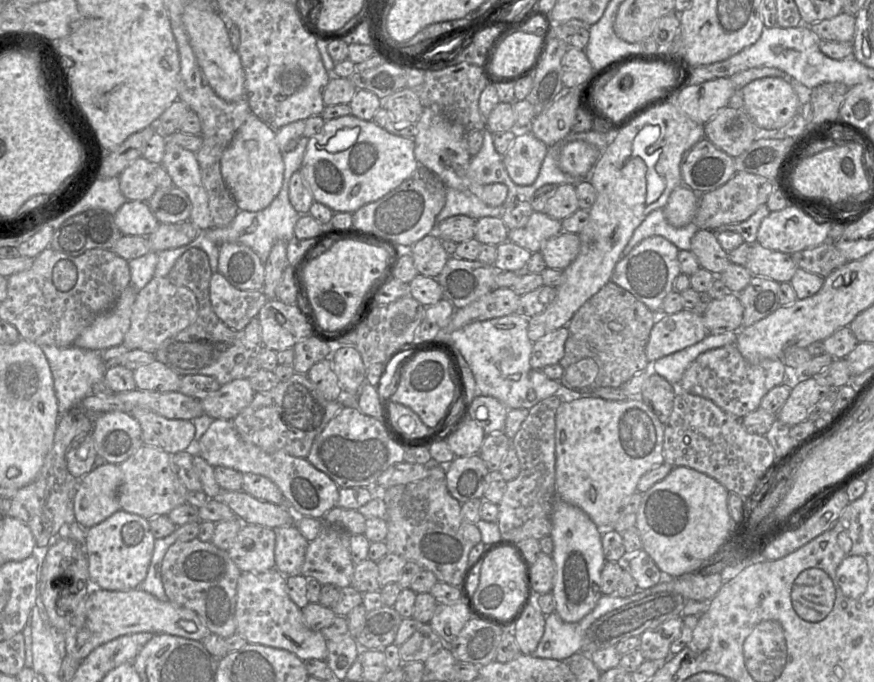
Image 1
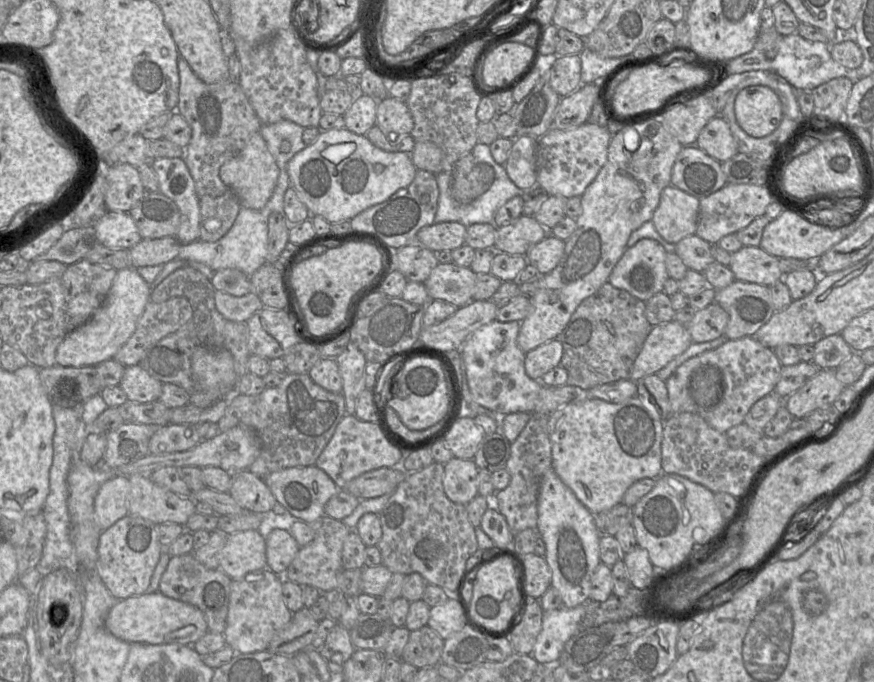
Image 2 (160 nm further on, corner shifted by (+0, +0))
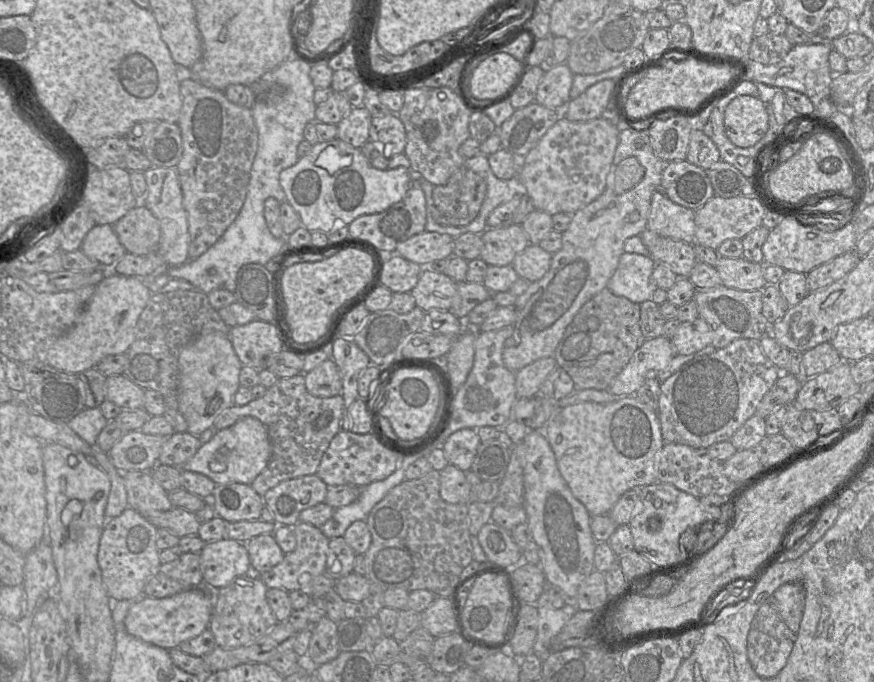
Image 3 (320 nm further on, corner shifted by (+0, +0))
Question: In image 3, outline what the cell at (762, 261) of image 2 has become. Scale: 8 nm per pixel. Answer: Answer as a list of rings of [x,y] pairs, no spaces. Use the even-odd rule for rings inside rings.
[[[718,258],[715,268],[721,278],[721,283],[727,287],[739,290],[762,290],[767,284],[762,274],[762,263],[738,258]]]

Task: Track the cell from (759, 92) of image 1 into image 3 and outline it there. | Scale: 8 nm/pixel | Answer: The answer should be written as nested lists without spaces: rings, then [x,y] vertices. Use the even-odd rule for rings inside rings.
[[[740,95],[726,106],[724,128],[728,139],[741,148],[755,145],[766,134],[769,115],[760,98]]]

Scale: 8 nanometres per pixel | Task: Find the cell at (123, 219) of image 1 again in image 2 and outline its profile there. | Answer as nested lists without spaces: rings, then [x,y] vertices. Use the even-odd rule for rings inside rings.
[[[106,211],[93,225],[98,241],[113,249],[131,249],[142,240],[128,212]]]

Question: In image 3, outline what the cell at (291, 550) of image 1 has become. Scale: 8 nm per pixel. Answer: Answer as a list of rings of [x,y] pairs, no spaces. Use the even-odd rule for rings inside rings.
[[[261,534],[246,542],[252,571],[264,573],[279,564],[285,554],[272,534]]]

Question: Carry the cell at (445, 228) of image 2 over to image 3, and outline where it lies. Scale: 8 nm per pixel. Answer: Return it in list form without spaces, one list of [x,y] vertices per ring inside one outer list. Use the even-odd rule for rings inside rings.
[[[423,231],[397,244],[395,253],[401,257],[428,266],[431,262],[453,256],[454,238],[448,234]]]

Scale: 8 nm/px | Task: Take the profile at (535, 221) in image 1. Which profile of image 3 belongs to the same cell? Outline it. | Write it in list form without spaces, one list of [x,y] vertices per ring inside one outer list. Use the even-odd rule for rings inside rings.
[[[521,224],[486,228],[481,233],[483,241],[480,257],[488,265],[505,266],[529,244],[529,238]]]

